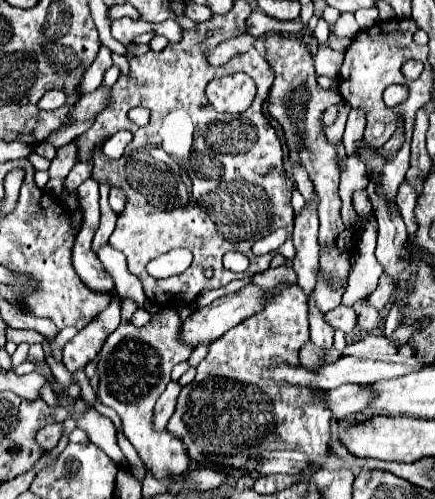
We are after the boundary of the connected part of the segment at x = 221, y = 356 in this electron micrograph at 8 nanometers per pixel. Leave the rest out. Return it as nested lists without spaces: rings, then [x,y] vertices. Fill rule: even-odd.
[[[299,285],[289,287],[287,291],[283,291],[283,295],[275,297],[261,313],[251,315],[249,319],[241,321],[237,327],[233,327],[231,331],[227,331],[225,335],[221,335],[219,339],[215,339],[215,343],[211,343],[209,355],[197,365],[197,375],[195,379],[181,387],[179,399],[177,399],[177,407],[175,413],[171,415],[169,423],[167,423],[167,431],[171,431],[171,435],[175,435],[177,439],[181,439],[181,443],[187,449],[187,455],[193,463],[203,463],[209,455],[235,455],[237,451],[245,451],[249,453],[251,449],[265,449],[265,451],[273,451],[273,449],[295,449],[301,453],[307,453],[309,459],[317,461],[317,457],[327,455],[329,453],[329,439],[331,439],[331,427],[329,427],[329,419],[331,419],[331,411],[327,411],[327,403],[319,403],[319,395],[321,391],[317,387],[279,387],[279,383],[267,383],[263,379],[263,371],[265,367],[275,367],[275,363],[299,363],[299,349],[309,341],[309,327],[307,327],[307,299],[303,295],[303,291],[299,291]]]

